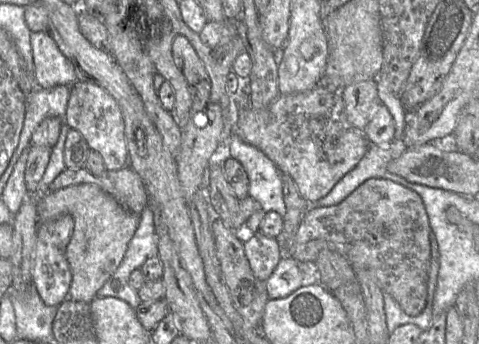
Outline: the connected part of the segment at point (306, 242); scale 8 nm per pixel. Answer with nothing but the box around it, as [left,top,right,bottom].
[291,179,431,316]

